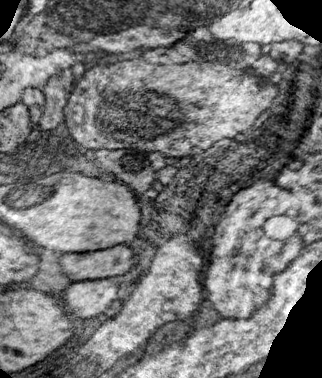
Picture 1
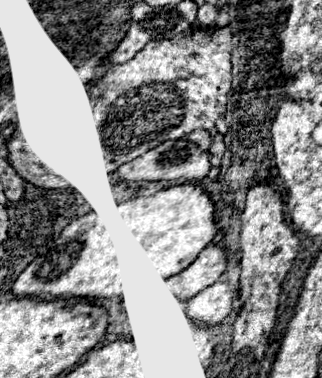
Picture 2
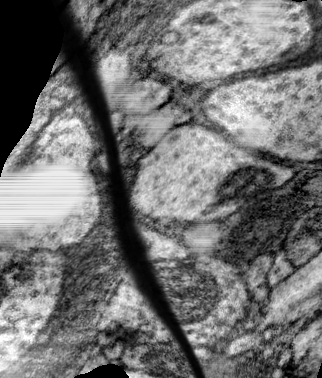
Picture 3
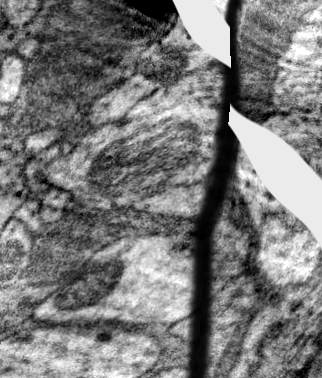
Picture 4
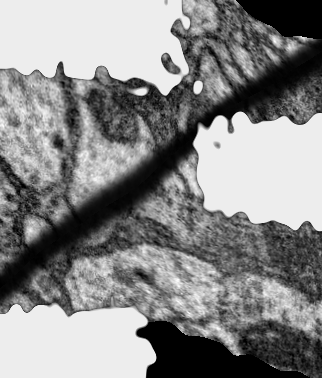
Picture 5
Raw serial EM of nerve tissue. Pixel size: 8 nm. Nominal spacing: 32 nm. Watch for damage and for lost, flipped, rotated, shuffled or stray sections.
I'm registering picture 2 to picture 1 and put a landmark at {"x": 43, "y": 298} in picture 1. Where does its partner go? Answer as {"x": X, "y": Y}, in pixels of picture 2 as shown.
{"x": 117, "y": 347}

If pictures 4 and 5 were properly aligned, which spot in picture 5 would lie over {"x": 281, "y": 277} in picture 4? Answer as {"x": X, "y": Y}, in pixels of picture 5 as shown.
{"x": 70, "y": 280}

